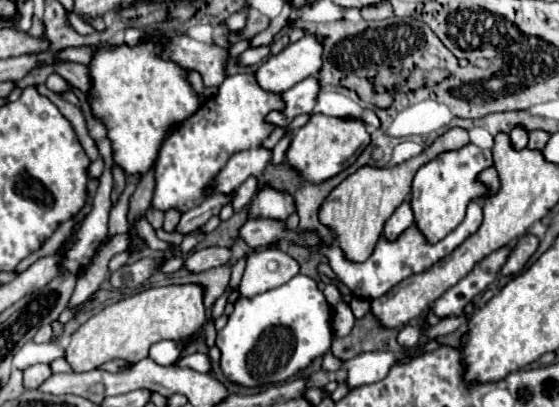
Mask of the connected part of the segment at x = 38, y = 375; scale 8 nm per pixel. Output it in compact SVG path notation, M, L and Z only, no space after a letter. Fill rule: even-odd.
M31 365L25 369L25 375L23 375L23 381L25 381L25 387L31 387L31 389L37 389L47 377L51 375L51 369L49 365Z

